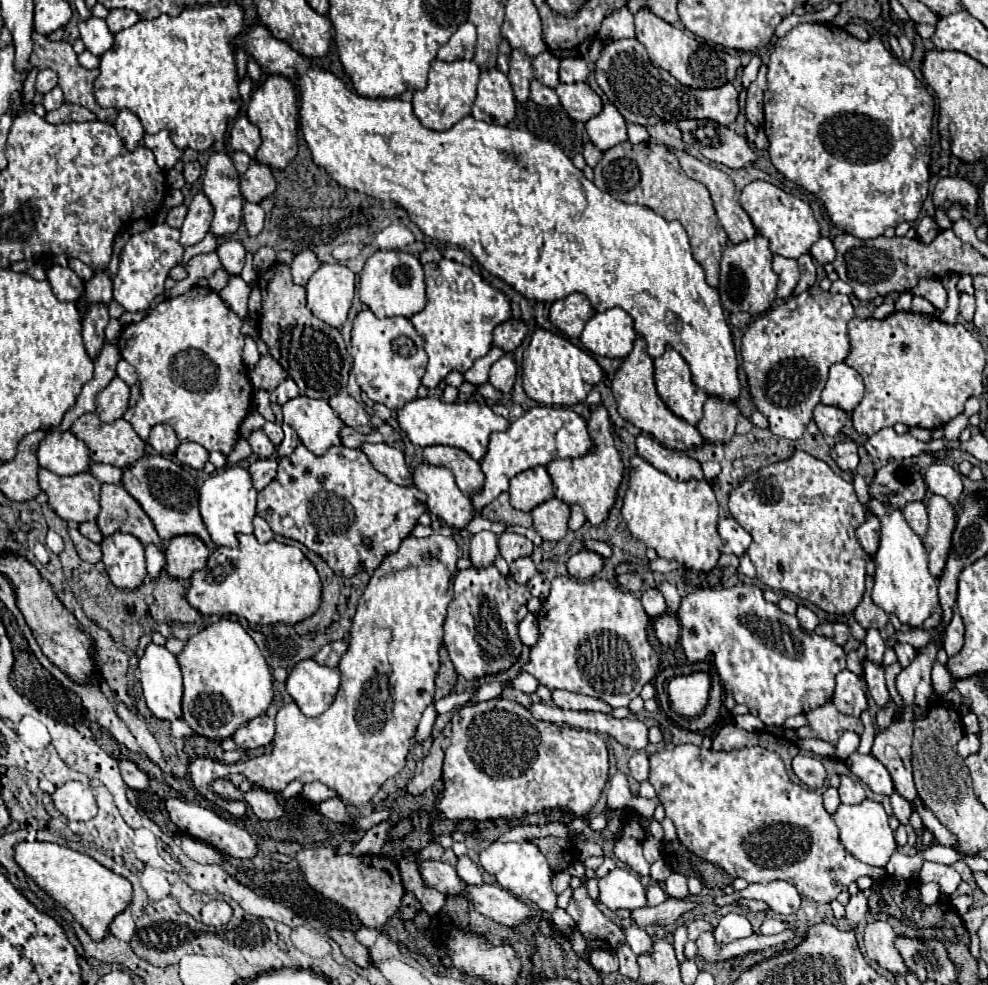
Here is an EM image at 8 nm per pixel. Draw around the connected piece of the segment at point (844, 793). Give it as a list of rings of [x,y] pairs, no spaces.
[[[842,776],[838,792],[840,792],[840,800],[844,804],[858,804],[858,802],[862,802],[866,798],[866,790],[864,790],[862,782],[854,780],[850,776]]]

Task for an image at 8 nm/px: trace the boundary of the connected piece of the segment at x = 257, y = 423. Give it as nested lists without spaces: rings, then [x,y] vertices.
[[[250,412],[250,414],[244,418],[242,426],[240,426],[240,436],[242,436],[242,438],[248,438],[250,432],[256,430],[256,428],[262,428],[264,422],[266,422],[266,420],[264,420],[264,416],[262,416],[260,412]]]

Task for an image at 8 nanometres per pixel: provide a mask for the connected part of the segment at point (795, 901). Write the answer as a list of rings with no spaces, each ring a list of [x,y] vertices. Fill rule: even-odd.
[[[774,880],[768,884],[750,884],[746,890],[734,891],[731,895],[722,895],[714,899],[714,903],[721,907],[732,904],[739,898],[756,898],[768,904],[768,908],[776,914],[796,914],[800,908],[800,894],[794,884],[784,880]]]

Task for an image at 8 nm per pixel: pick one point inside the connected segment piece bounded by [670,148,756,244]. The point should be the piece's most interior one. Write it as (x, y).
(738, 226)

